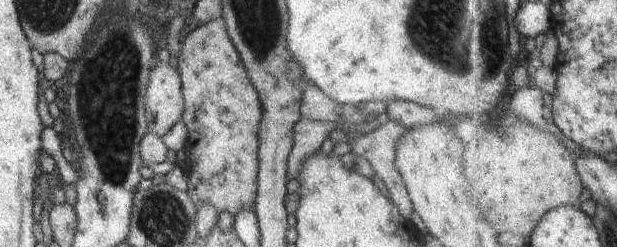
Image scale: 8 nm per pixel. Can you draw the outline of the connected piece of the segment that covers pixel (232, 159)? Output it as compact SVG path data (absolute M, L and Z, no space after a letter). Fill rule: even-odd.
M215 19L199 25L191 31L180 45L178 53L178 75L181 77L184 111L182 123L188 131L185 150L190 155L190 162L182 166L189 177L188 195L199 209L203 204L210 204L217 213L230 213L236 217L240 209L254 211L257 194L258 175L258 129L262 121L262 104L259 93L252 85L240 54L230 41L224 19Z

